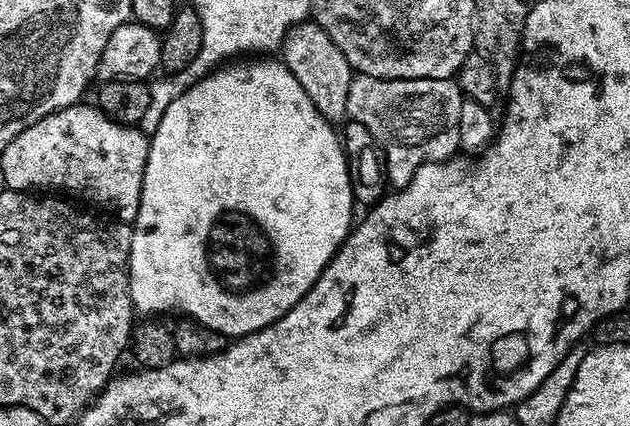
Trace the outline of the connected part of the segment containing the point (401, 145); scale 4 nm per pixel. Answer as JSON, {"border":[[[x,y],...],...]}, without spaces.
{"border":[[[355,74],[349,86],[347,118],[357,124],[365,124],[375,137],[375,142],[383,152],[383,161],[387,164],[387,181],[395,190],[404,190],[413,180],[417,168],[430,162],[445,162],[456,157],[460,149],[458,125],[461,106],[465,95],[459,89],[458,81],[450,78],[398,78],[385,80],[377,76]]]}

